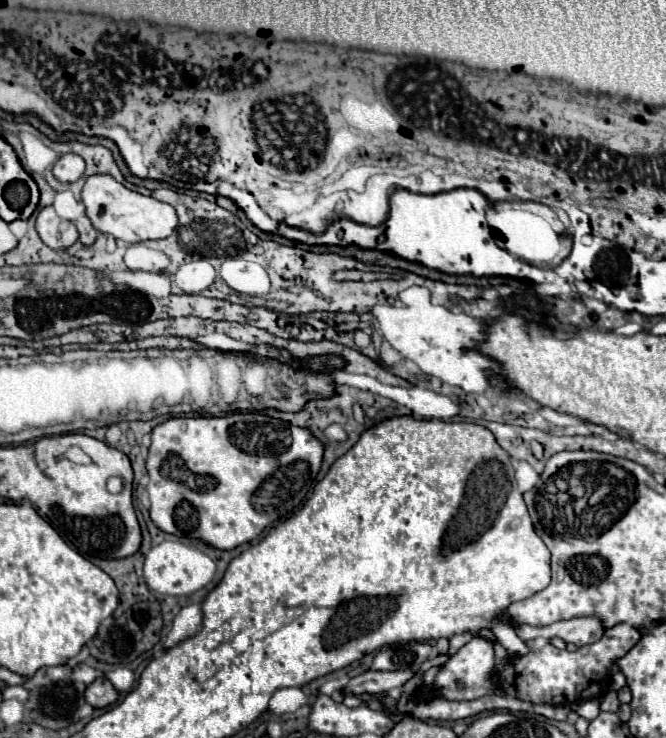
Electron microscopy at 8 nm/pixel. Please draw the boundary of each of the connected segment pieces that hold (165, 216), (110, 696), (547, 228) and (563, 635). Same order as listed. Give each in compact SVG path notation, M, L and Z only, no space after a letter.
M107 173L87 177L81 199L85 203L87 217L93 221L95 229L99 229L101 233L109 233L115 239L125 241L125 243L139 243L139 241L147 241L147 239L165 239L177 227L177 213L169 203L141 195L133 189L127 189L123 183L115 181Z
M95 679L85 689L85 701L95 709L103 709L103 707L115 703L115 699L117 699L117 691L107 679Z
M497 201L489 205L489 227L493 229L495 243L513 257L527 261L535 267L553 269L571 253L571 233L559 219L559 215L535 201Z
M575 617L575 619L569 619L569 621L557 621L553 625L541 627L541 629L535 629L535 627L529 627L529 625L517 627L517 635L523 641L531 641L531 639L537 639L537 637L543 637L543 639L559 637L565 643L573 643L577 647L599 641L603 637L603 633L605 633L605 629L603 629L601 621L595 619L595 617Z

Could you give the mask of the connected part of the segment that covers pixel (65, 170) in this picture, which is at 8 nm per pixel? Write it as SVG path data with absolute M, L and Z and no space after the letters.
M65 153L59 157L59 161L53 167L53 175L63 181L63 183L71 183L77 181L85 171L85 161L81 155L77 153Z

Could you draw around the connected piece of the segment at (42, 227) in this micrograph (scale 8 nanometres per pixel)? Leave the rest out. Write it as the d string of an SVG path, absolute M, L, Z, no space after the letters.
M47 205L39 211L35 227L37 227L41 241L55 251L63 251L79 239L75 225L63 217L59 217L51 205Z

